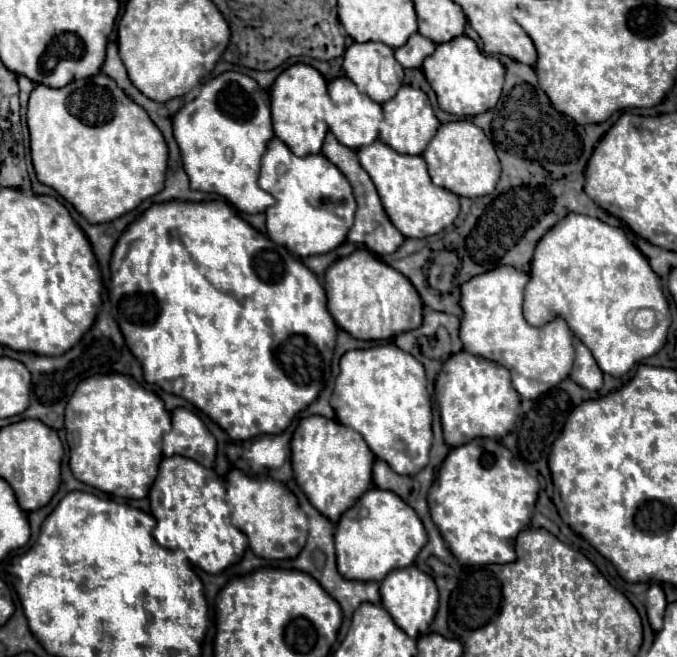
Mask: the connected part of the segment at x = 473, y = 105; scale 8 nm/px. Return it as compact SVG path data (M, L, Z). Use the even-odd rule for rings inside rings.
M459 35L447 43L439 43L435 53L423 61L423 73L437 93L439 107L453 115L479 115L495 107L501 95L505 67L493 55L479 51L477 43L467 35Z

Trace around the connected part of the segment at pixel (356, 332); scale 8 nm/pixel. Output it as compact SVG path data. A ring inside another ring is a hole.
M355 249L351 255L341 257L329 265L329 269L325 271L325 293L327 293L327 311L331 313L335 323L347 333L351 333L355 339L365 339L365 341L393 339L395 335L403 331L411 331L419 327L421 317L423 317L421 315L423 303L421 303L419 293L411 285L411 281L403 273L383 263L373 253L369 253L367 249Z

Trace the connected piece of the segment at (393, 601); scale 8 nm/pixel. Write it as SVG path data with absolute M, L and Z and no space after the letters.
M417 565L395 569L381 581L381 603L389 611L389 615L395 619L395 623L403 627L407 635L417 639L419 635L425 635L429 631L429 625L435 617L435 611L439 605L437 585L433 577L423 573Z

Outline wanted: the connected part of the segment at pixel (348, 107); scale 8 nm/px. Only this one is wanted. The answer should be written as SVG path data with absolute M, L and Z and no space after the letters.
M347 77L333 79L329 83L329 95L331 95L331 101L333 101L333 111L327 117L327 125L329 125L329 131L339 139L339 143L343 143L351 149L371 145L379 137L379 121L383 119L381 105L375 103L373 99L369 99L367 95L359 93L355 83Z

